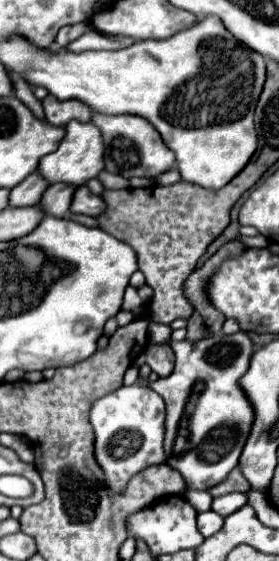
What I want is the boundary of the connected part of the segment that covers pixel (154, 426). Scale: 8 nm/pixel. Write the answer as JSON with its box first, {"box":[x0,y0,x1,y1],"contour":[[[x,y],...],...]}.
{"box":[91,386,167,492],"contour":[[[121,386],[103,396],[91,408],[91,426],[95,432],[95,460],[103,466],[105,484],[113,492],[121,492],[139,470],[167,462],[163,452],[165,404],[163,398],[147,386]]]}

